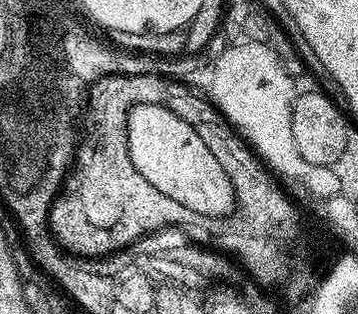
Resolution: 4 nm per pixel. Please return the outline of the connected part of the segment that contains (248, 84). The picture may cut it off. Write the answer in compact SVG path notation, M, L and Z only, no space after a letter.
M248 45L220 53L215 59L217 67L209 86L209 97L224 122L247 142L272 174L296 181L305 192L320 199L337 195L342 183L332 166L308 163L301 151L297 151L293 139L293 103L297 88L280 57L272 57L265 45Z

